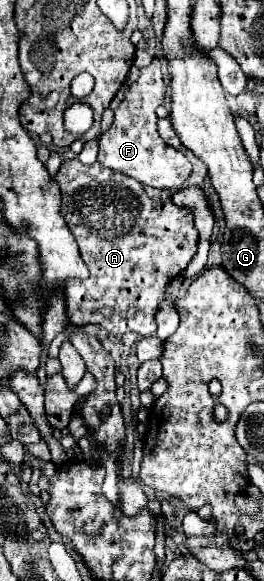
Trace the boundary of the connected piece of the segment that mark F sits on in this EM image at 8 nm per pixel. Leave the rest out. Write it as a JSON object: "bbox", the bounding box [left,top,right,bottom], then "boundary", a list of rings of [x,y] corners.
{"bbox":[98,58,192,188],"boundary":[[[154,58],[150,66],[140,70],[138,80],[124,92],[124,98],[114,110],[110,130],[100,136],[98,162],[154,188],[180,188],[188,180],[192,164],[178,150],[170,148],[156,130],[156,108],[164,104],[166,98],[166,84],[160,66],[160,60]]]}

